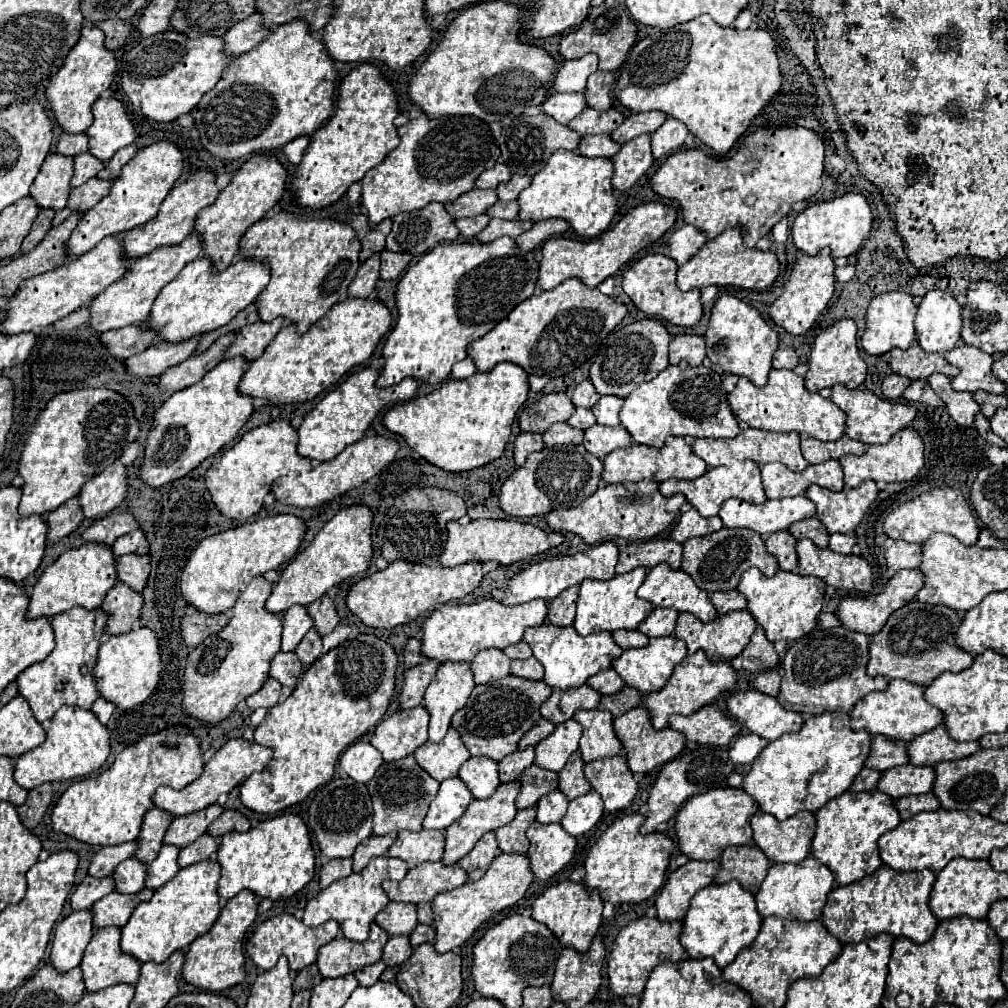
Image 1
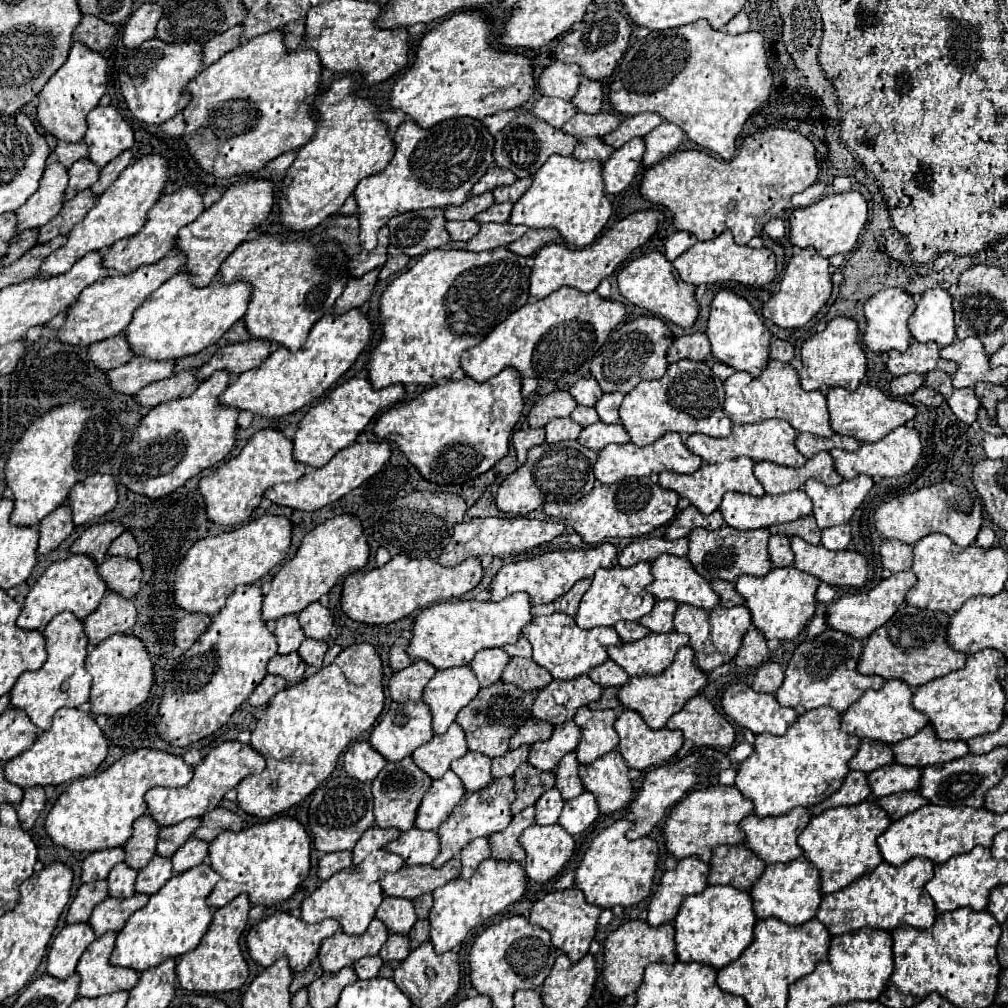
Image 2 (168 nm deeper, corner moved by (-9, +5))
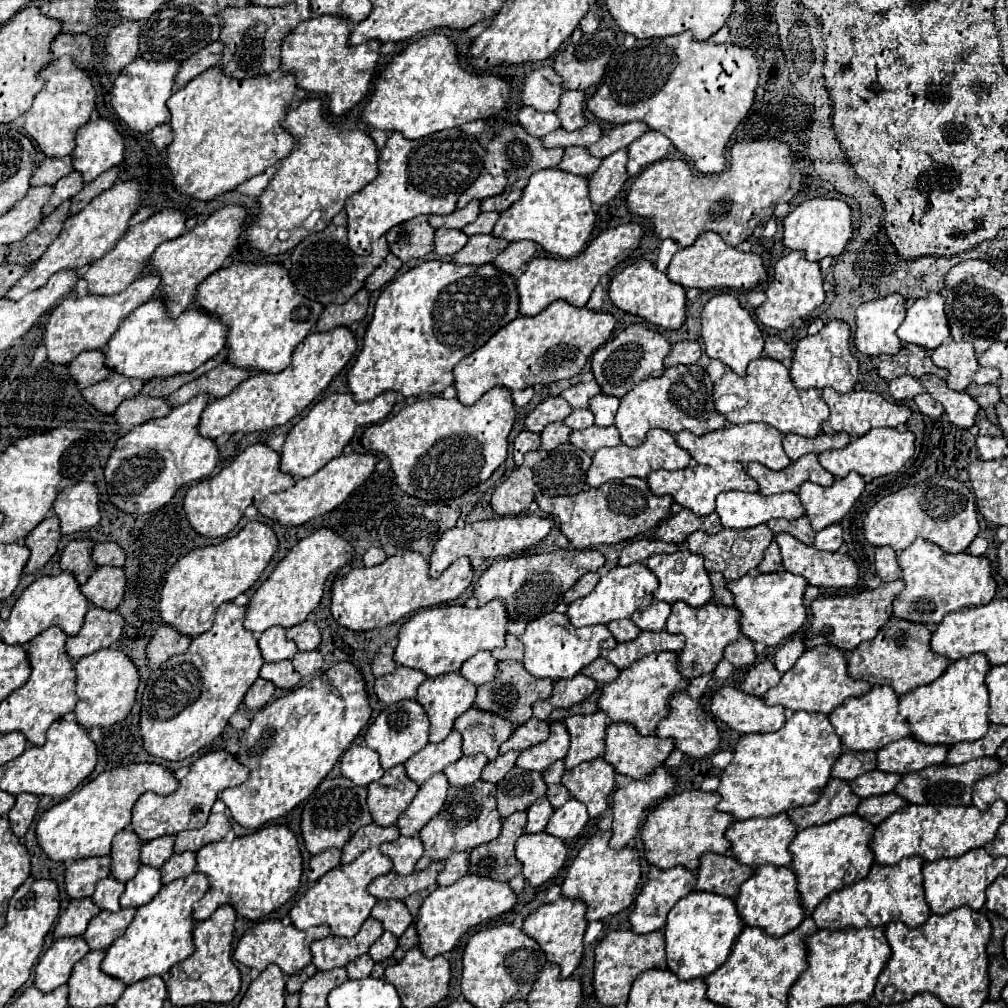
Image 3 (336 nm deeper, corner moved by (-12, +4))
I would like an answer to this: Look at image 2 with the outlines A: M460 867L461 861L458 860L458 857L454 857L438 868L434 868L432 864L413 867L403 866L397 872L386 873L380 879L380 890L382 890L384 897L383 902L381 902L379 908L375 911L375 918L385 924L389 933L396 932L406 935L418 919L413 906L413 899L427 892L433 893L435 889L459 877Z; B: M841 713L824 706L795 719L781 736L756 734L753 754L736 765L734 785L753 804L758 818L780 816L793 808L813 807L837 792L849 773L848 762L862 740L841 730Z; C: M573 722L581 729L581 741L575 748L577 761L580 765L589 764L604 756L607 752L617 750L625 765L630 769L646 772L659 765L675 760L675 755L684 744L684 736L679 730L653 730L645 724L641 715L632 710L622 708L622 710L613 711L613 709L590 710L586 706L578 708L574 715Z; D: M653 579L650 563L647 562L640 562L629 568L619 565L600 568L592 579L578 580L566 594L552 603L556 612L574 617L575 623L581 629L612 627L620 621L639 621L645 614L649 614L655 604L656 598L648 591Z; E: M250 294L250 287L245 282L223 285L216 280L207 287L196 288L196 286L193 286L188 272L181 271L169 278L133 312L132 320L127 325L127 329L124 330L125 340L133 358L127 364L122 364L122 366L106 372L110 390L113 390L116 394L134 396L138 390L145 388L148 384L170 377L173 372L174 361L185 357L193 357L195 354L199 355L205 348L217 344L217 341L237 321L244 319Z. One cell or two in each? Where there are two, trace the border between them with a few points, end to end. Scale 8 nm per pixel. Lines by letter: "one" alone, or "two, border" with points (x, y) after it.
A: two, border (384, 896), (392, 895), (412, 901)
B: one
C: two, border (617, 712), (612, 725), (617, 736), (617, 749)
D: two, border (592, 579), (590, 586), (582, 595), (575, 616)
E: two, border (133, 357), (137, 355), (143, 356), (148, 360), (173, 361)

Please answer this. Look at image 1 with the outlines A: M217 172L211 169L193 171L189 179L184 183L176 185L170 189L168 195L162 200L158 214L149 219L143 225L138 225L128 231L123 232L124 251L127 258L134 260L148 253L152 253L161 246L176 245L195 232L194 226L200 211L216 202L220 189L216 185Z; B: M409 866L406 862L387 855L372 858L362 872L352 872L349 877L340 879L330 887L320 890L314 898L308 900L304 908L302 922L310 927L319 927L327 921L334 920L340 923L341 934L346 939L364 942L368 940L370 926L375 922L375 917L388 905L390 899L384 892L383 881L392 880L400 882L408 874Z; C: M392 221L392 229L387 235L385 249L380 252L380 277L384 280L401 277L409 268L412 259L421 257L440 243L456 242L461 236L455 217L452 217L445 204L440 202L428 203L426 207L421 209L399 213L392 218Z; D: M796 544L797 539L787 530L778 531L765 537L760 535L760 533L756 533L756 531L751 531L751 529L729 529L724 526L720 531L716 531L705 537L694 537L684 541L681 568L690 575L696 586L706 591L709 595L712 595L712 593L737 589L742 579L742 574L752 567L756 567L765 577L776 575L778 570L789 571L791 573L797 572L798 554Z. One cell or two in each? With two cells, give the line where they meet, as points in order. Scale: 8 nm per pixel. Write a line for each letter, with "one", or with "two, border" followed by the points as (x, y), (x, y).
A: one
B: one
C: two, border (385, 249), (409, 252), (415, 257)
D: two, border (766, 537), (764, 539), (765, 548), (776, 559), (779, 569)

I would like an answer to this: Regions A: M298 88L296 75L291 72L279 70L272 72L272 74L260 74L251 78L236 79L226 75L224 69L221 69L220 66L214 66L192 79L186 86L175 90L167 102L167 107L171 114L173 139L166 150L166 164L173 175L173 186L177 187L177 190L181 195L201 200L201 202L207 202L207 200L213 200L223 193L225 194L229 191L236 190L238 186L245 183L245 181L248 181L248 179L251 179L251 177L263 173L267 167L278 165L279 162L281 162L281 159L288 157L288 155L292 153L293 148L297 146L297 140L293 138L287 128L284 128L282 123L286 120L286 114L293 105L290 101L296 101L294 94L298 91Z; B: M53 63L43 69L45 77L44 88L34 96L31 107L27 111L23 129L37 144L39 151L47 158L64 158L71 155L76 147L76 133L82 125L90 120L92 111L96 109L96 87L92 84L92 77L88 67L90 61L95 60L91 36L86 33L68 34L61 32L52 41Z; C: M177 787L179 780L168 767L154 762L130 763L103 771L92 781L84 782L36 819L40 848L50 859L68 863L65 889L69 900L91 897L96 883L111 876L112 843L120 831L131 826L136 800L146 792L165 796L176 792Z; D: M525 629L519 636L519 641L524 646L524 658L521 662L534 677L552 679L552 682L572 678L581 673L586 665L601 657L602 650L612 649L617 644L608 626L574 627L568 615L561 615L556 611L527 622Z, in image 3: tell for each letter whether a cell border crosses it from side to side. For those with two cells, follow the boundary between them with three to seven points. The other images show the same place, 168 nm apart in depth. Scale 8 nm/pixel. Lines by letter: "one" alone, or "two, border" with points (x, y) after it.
A: one
B: two, border (54, 58), (68, 54), (79, 65), (87, 67)
C: two, border (108, 856), (87, 856), (73, 859), (68, 863)
D: one

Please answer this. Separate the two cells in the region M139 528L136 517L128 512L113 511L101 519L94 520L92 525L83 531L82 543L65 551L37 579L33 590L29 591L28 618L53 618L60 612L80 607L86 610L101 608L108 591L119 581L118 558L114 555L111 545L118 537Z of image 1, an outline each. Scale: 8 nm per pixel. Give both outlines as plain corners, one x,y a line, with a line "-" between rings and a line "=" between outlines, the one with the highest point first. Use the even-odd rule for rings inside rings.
113,511
94,520
92,525
83,531
81,538
82,542
107,543
111,546
118,537
139,528
140,524
131,513
=
82,542
69,548
45,569
33,590
29,591
28,618
53,618
60,612
80,607
86,610
101,608
108,591
119,581
117,562
117,555
107,543

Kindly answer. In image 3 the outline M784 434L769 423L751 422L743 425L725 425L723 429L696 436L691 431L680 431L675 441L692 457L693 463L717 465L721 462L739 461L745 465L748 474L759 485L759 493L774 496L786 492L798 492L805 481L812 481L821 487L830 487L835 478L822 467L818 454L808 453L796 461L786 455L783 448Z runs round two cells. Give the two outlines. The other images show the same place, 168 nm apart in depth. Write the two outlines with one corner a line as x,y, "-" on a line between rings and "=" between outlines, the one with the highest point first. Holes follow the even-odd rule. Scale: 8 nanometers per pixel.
751,422
743,425
725,425
723,429
696,436
691,431
680,431
675,441
692,457
693,463
700,465
717,465
721,462
739,461
747,465
757,462
768,469
781,471
790,466
793,461
788,458
783,448
784,434
769,423
=
808,453
781,471
768,469
757,462
745,465
748,474
759,485
759,493
774,496
786,492
798,492
805,481
812,481
821,487
830,487
835,478
822,467
818,454

